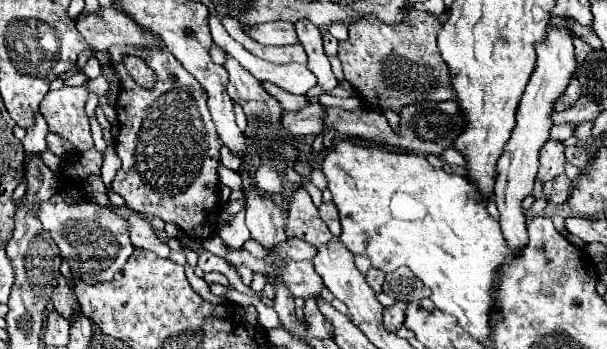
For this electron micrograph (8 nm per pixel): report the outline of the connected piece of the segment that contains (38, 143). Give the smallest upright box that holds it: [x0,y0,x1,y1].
[23,114,49,154]

